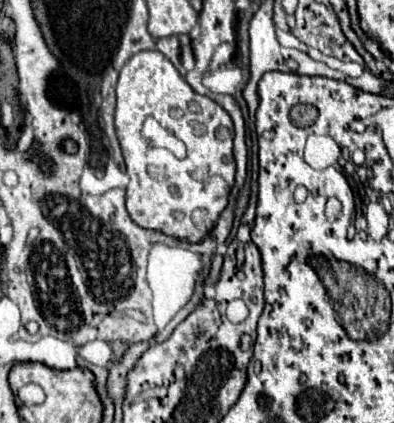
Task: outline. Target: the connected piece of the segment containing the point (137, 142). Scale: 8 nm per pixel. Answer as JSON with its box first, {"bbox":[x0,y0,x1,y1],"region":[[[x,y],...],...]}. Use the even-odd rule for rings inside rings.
{"bbox":[115,50,235,242],"region":[[[147,50],[135,54],[119,74],[115,128],[129,176],[127,212],[131,220],[187,242],[209,238],[235,184],[231,116],[215,100],[197,94],[161,52]],[[149,114],[173,128],[187,146],[187,158],[179,160],[171,152],[149,152],[151,144],[141,136],[143,120]],[[215,176],[225,182],[213,182]]]}

